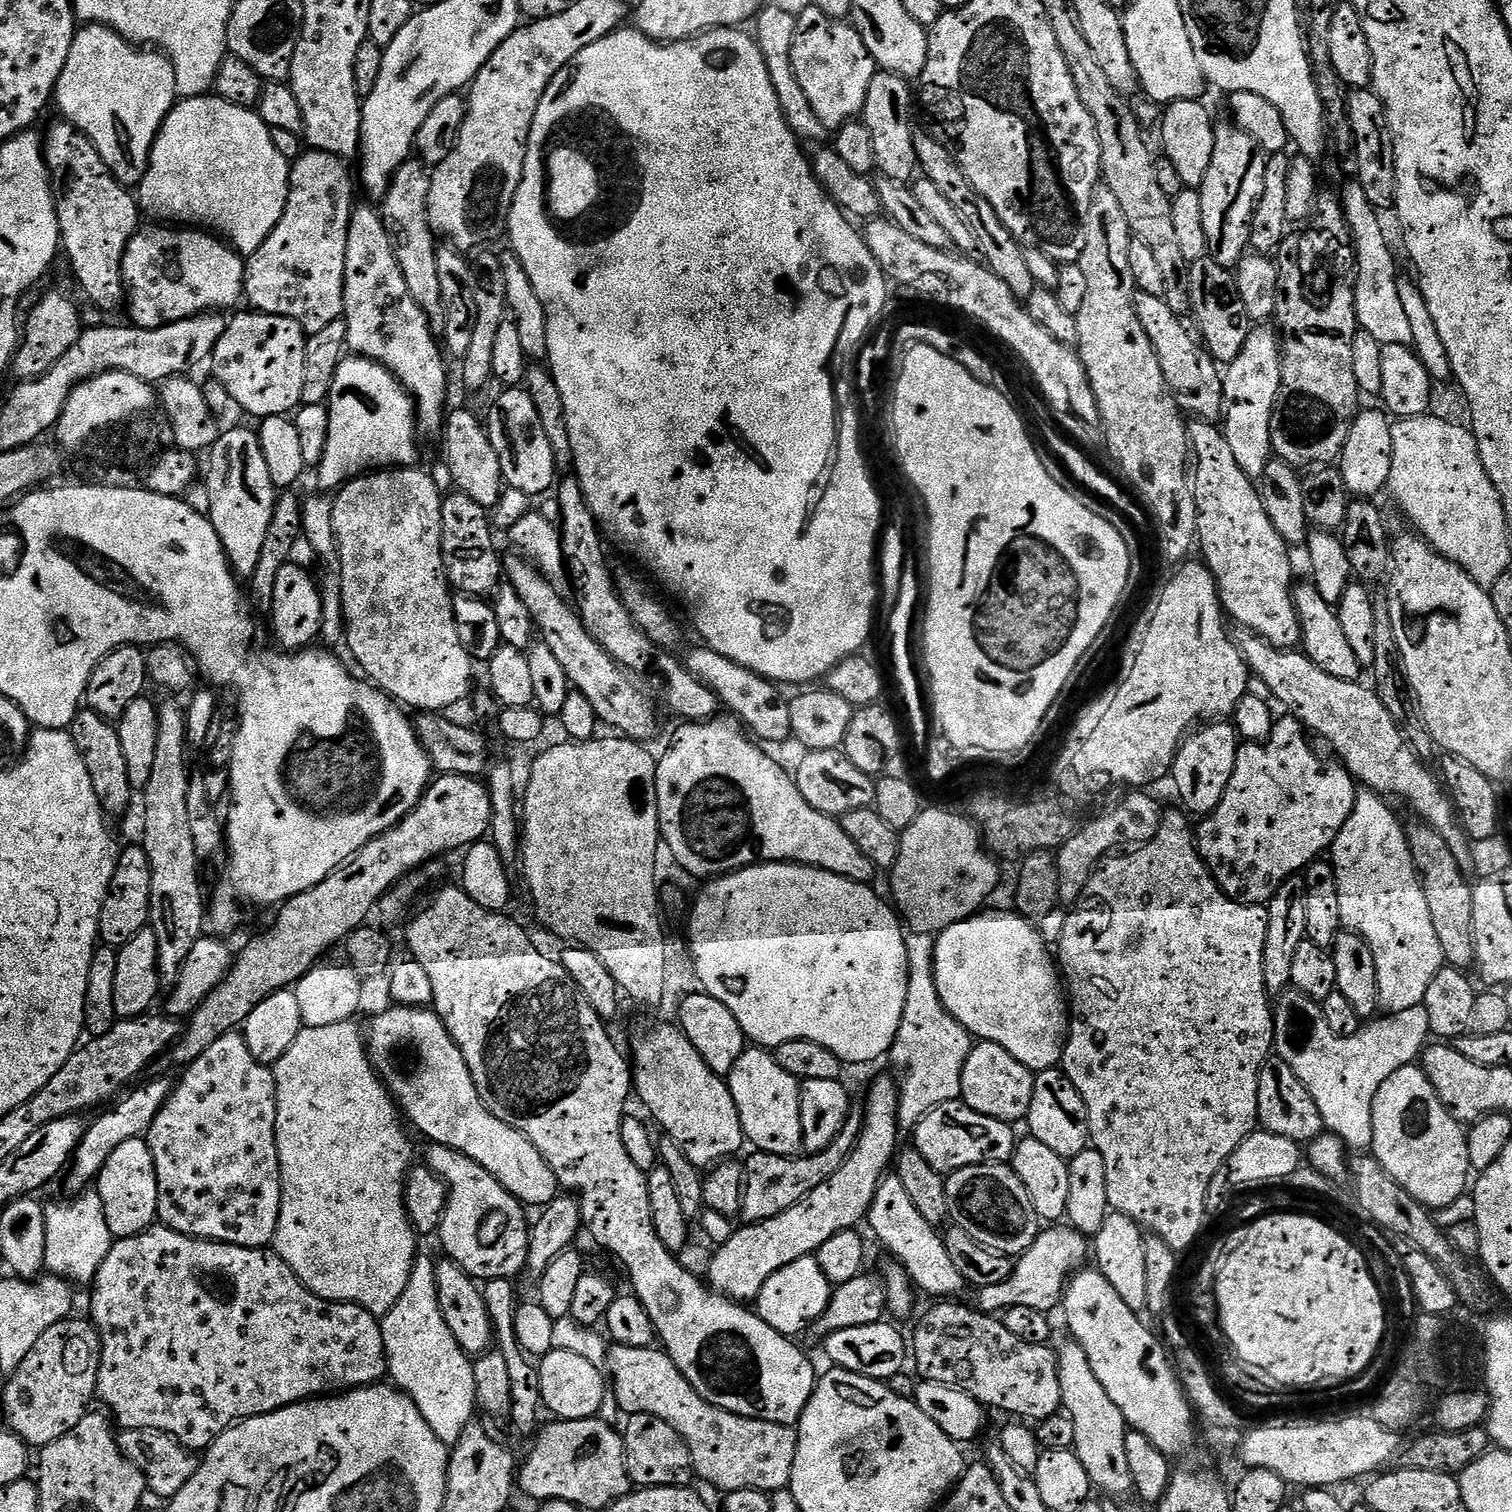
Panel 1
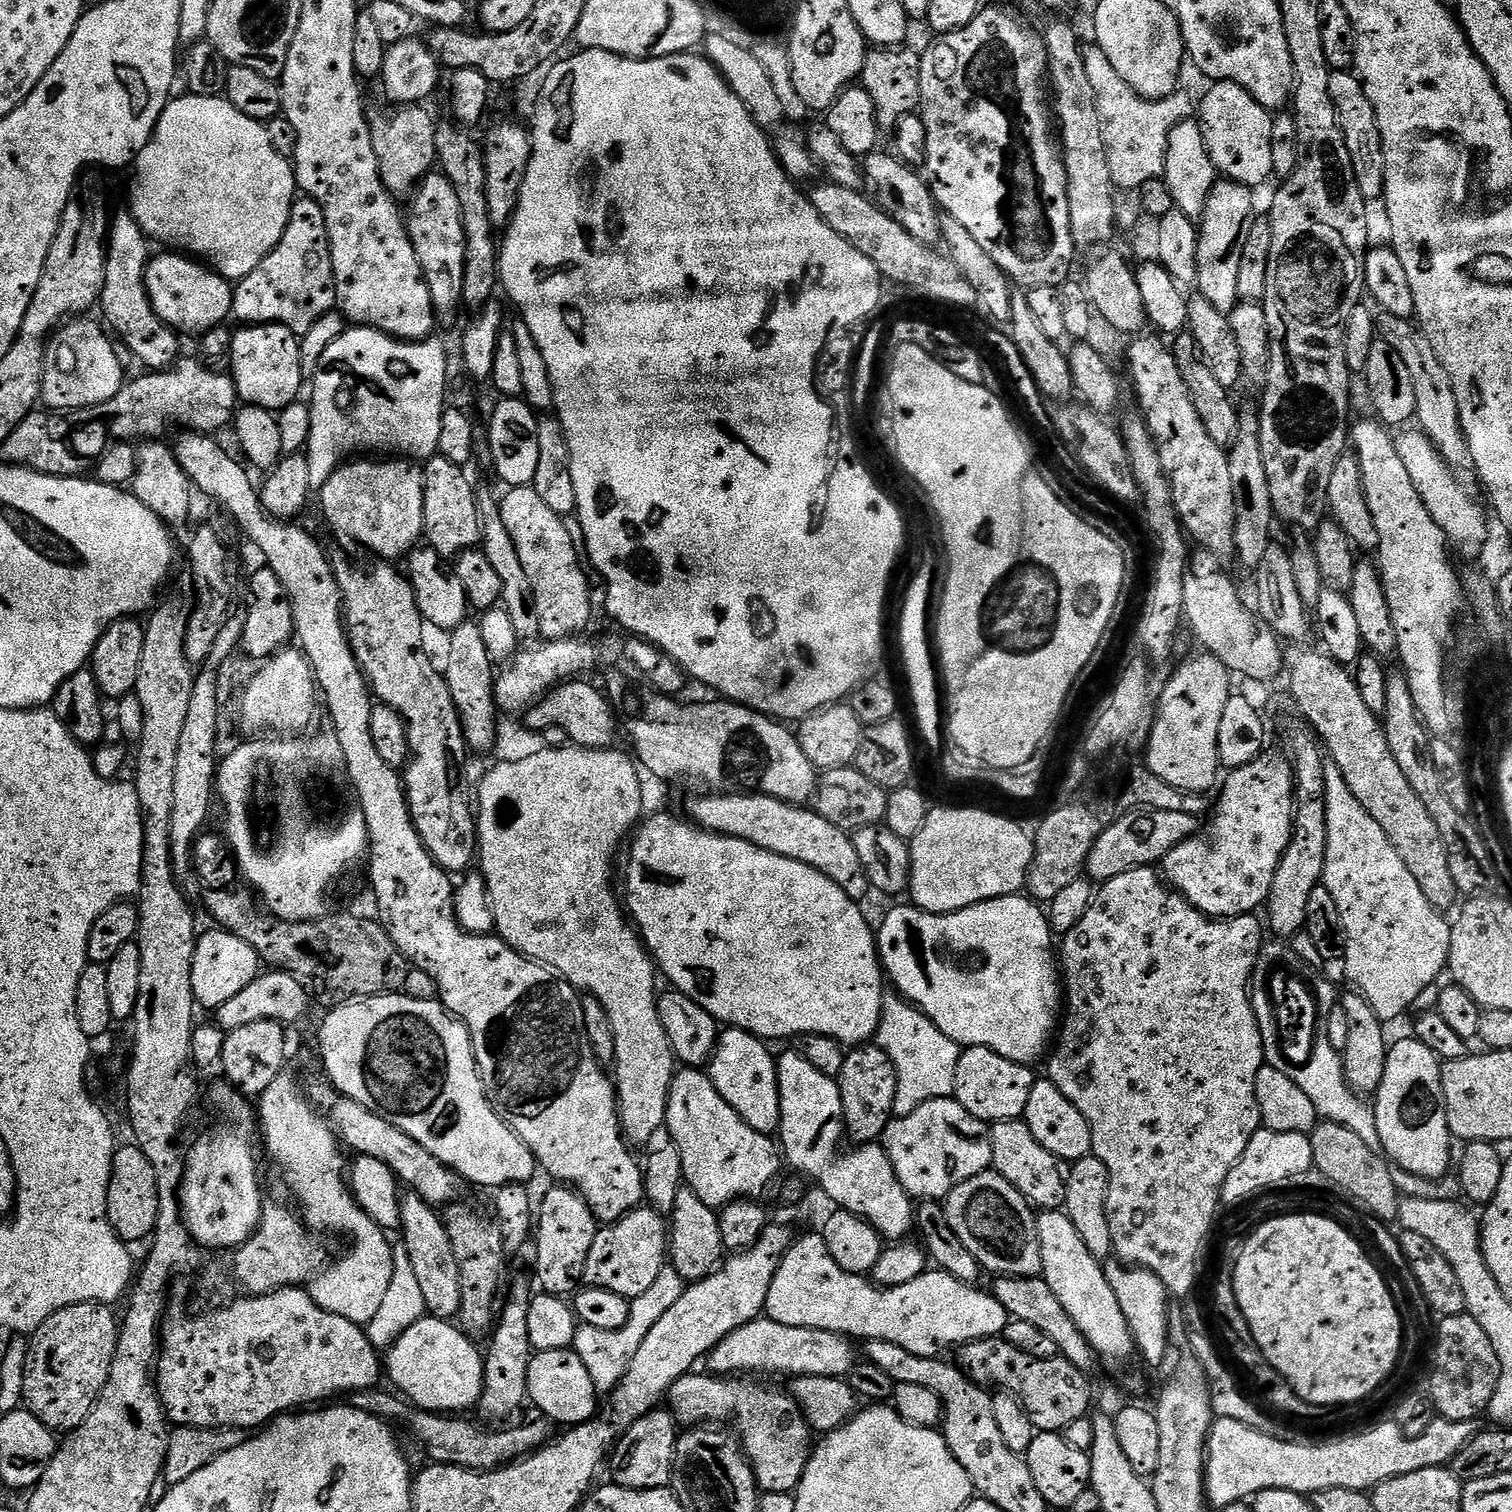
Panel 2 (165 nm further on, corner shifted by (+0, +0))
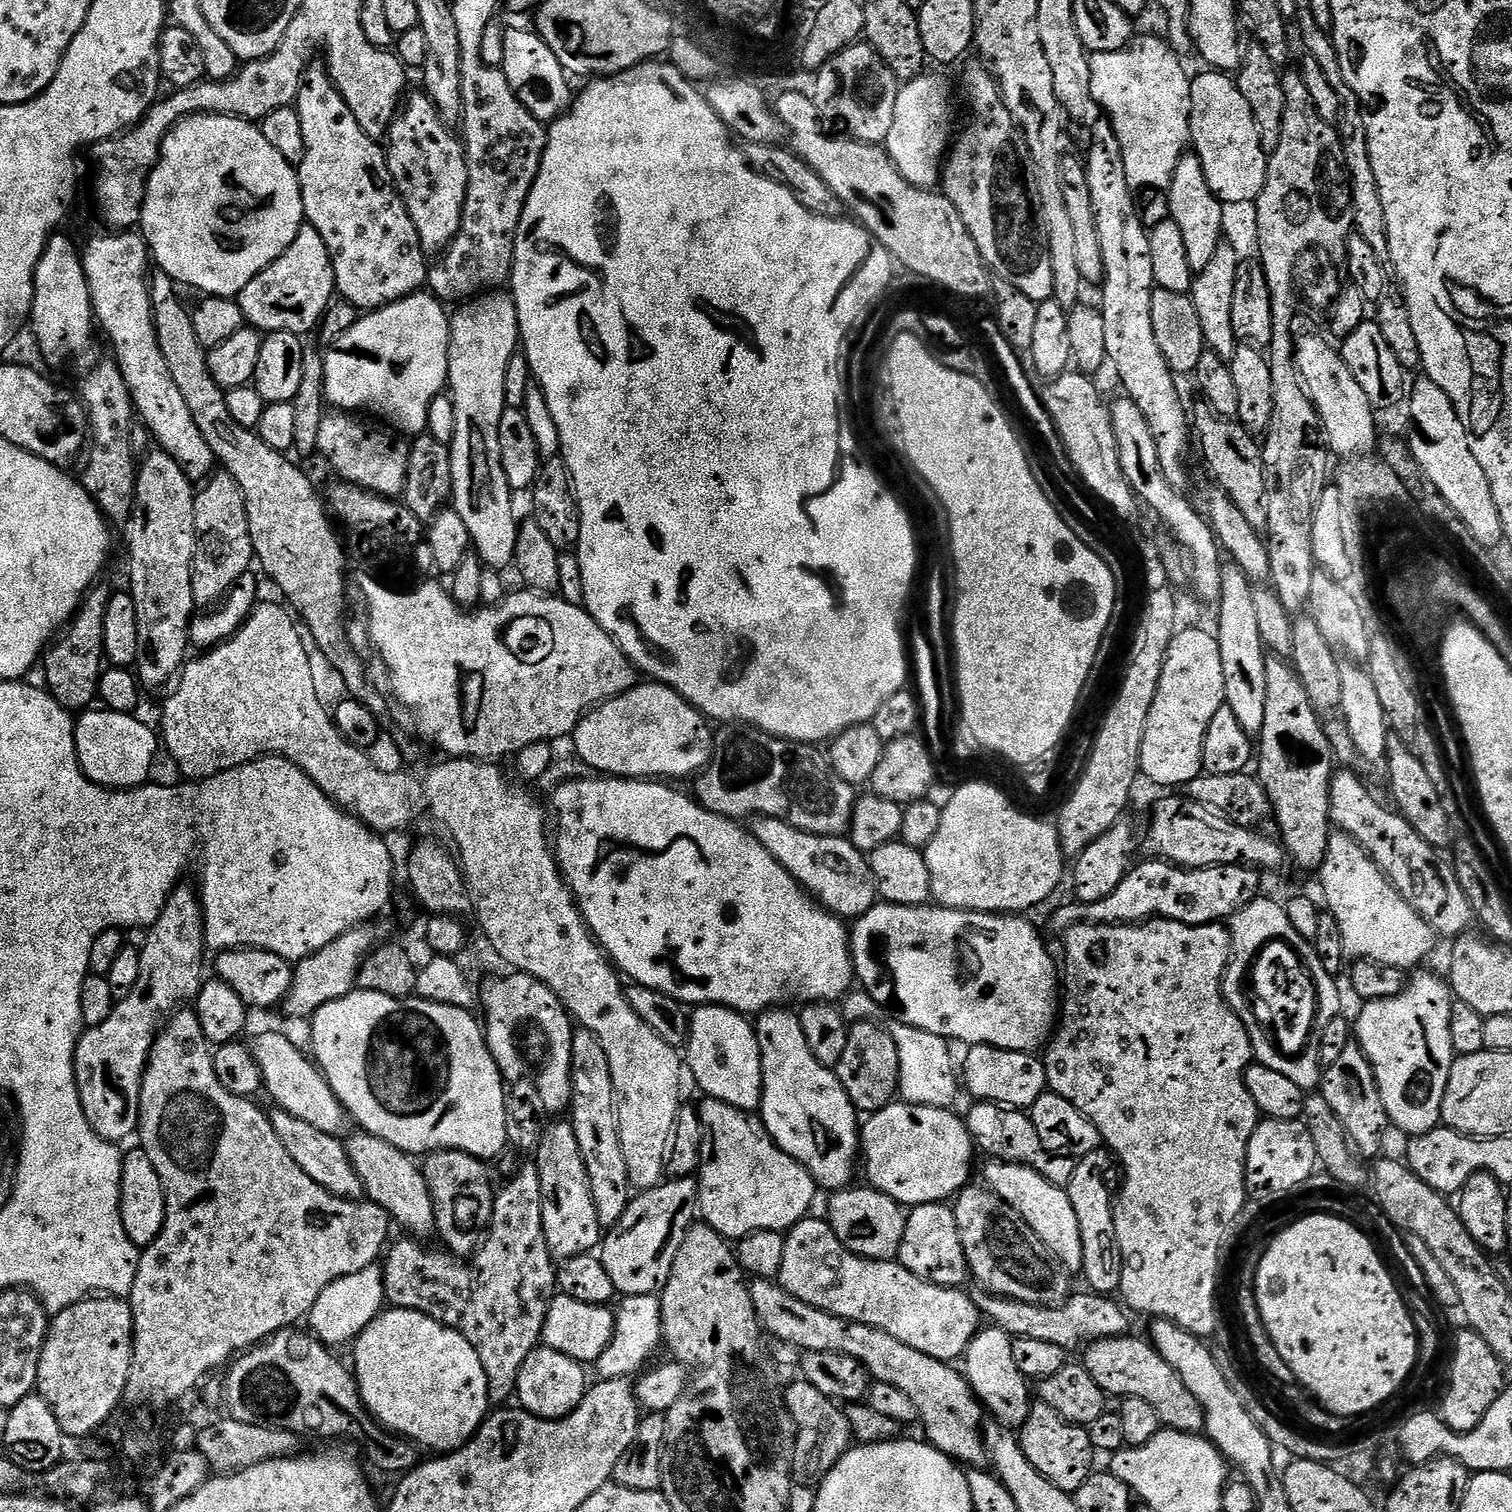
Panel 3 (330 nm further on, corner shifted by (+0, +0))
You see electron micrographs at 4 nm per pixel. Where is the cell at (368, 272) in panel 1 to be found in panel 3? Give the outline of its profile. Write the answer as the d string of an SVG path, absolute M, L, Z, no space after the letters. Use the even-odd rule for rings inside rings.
M313 62L309 64L308 69L304 71L304 80L300 83L300 89L296 95L294 105L298 119L302 122L302 142L304 143L304 157L298 165L304 219L307 223L316 227L318 234L322 234L322 242L326 242L326 250L330 250L330 258L332 259L334 274L336 275L337 293L343 299L348 300L358 310L384 308L388 304L393 304L396 300L401 300L421 291L427 285L430 264L429 261L424 261L427 259L420 245L418 230L414 230L414 222L410 218L410 214L398 194L396 184L392 180L392 175L388 169L388 157L385 149L377 141L371 140L366 134L366 130L362 130L362 126L358 126L358 118L354 118L354 114L350 114L350 106L346 106L342 94L336 89L336 83L332 81L332 77L328 74L327 67L323 63L319 63Z

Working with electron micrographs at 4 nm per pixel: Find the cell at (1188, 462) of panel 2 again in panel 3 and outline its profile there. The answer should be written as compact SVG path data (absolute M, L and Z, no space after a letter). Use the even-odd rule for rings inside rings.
M1101 120L1096 126L1096 137L1092 140L1092 145L1088 148L1088 156L1086 155L1086 178L1090 178L1090 202L1094 206L1094 214L1098 222L1098 242L1102 246L1102 262L1104 263L1104 278L1102 281L1102 289L1104 293L1100 296L1098 307L1102 314L1102 322L1106 329L1106 350L1108 351L1107 363L1116 367L1116 372L1120 375L1120 384L1124 387L1123 391L1138 406L1138 410L1142 410L1142 414L1146 414L1146 422L1150 422L1150 434L1154 434L1154 442L1158 442L1158 458L1162 458L1162 472L1166 474L1168 481L1175 488L1181 490L1187 489L1188 484L1188 440L1190 444L1190 412L1184 409L1184 404L1180 401L1180 396L1176 393L1177 377L1168 369L1166 358L1162 358L1162 350L1158 350L1158 342L1154 342L1154 325L1150 318L1150 298L1152 297L1152 289L1156 287L1154 282L1154 265L1150 263L1150 238L1148 237L1149 229L1142 226L1142 222L1136 213L1136 198L1134 189L1126 182L1126 166L1122 162L1122 150L1118 146L1118 138L1112 130L1112 125Z

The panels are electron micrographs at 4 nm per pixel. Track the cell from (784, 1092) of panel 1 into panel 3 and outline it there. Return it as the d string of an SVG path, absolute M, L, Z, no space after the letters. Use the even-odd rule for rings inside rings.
M716 1004L699 1005L691 1013L688 1021L688 1043L686 1045L686 1068L692 1071L698 1087L704 1091L705 1097L721 1100L730 1106L740 1108L752 1114L759 1109L762 1098L762 1054L758 1050L758 1038L753 1021L743 1012Z

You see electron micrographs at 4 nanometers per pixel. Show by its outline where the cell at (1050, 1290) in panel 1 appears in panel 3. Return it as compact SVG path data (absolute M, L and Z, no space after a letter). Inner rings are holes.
M805 1218L789 1228L786 1233L786 1254L782 1254L782 1270L778 1277L781 1288L786 1289L794 1298L806 1302L823 1312L834 1314L838 1318L852 1320L856 1324L874 1326L890 1338L898 1338L898 1342L906 1342L913 1350L922 1350L922 1354L930 1354L930 1358L938 1358L945 1362L956 1362L964 1355L968 1344L982 1327L982 1317L967 1295L963 1296L960 1288L940 1288L936 1284L926 1282L900 1263L890 1260L867 1260L856 1256L834 1234L827 1219L812 1220Z

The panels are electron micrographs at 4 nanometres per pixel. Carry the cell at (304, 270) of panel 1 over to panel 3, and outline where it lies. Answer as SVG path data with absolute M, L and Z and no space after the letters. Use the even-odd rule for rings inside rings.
M305 222L282 255L240 291L238 312L261 333L289 332L304 338L307 332L317 331L324 311L336 295L336 275L330 250L326 250L326 242L322 242L322 234L318 234L316 227Z

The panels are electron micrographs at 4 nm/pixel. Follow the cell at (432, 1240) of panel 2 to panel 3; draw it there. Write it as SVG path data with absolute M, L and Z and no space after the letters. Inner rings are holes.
M356 1130L352 1137L347 1137L346 1147L350 1162L364 1187L364 1196L371 1203L382 1205L405 1233L416 1238L431 1237L436 1230L434 1202L421 1165L417 1161L415 1164L409 1153L398 1150L398 1146L390 1146L390 1142L363 1130Z

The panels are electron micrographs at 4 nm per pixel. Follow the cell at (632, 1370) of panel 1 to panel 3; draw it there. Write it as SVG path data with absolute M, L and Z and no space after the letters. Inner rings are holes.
M796 1378L789 1388L787 1385L783 1389L782 1404L791 1423L793 1420L804 1431L796 1440L796 1448L794 1444L792 1479L798 1484L819 1485L824 1475L844 1457L854 1440L844 1408L802 1378Z

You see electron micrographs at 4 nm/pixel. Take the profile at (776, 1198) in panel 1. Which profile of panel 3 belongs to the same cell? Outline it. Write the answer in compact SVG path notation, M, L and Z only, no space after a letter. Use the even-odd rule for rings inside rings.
M865 1022L849 1027L846 1050L842 1050L842 1058L836 1063L834 1071L857 1113L877 1112L897 1099L900 1086L898 1046L894 1046L894 1038L887 1027L879 1023Z

